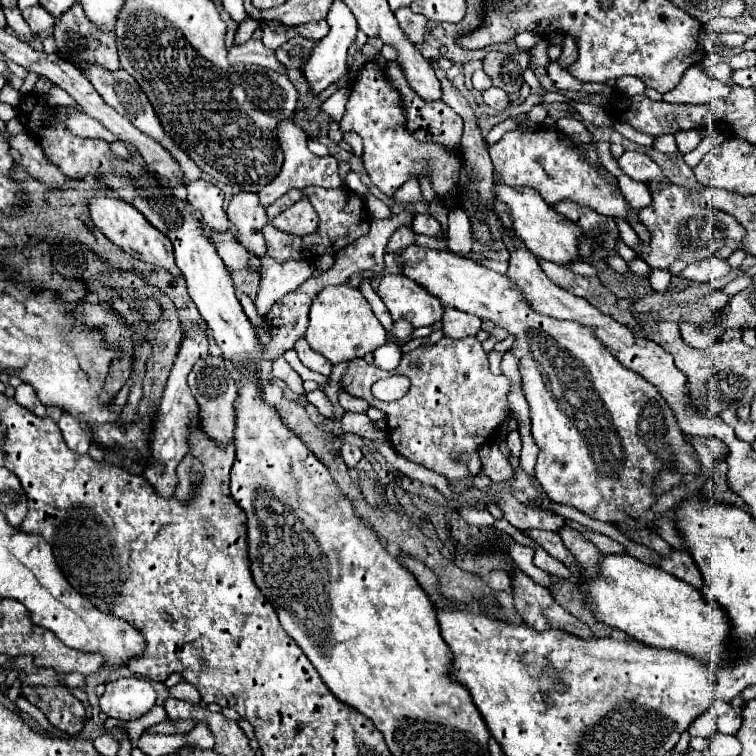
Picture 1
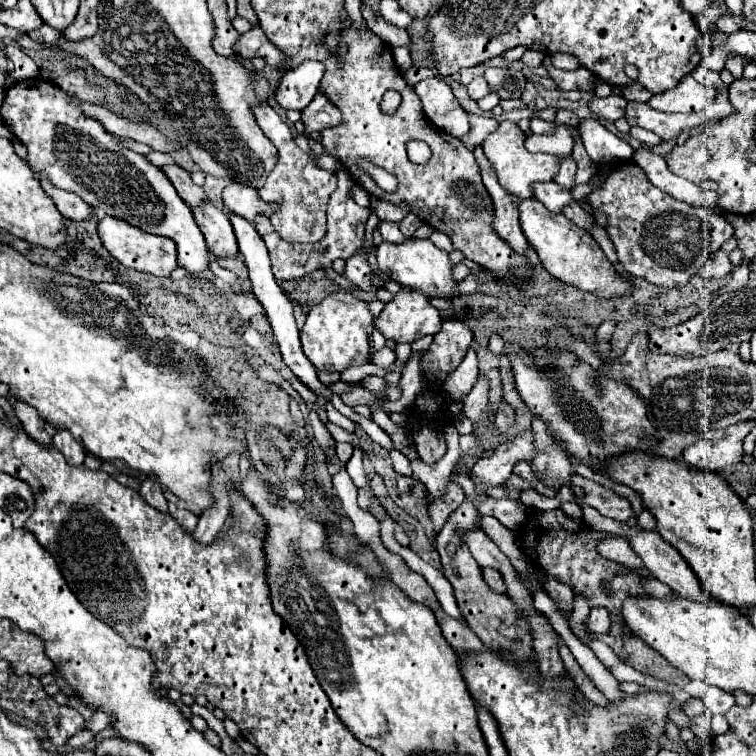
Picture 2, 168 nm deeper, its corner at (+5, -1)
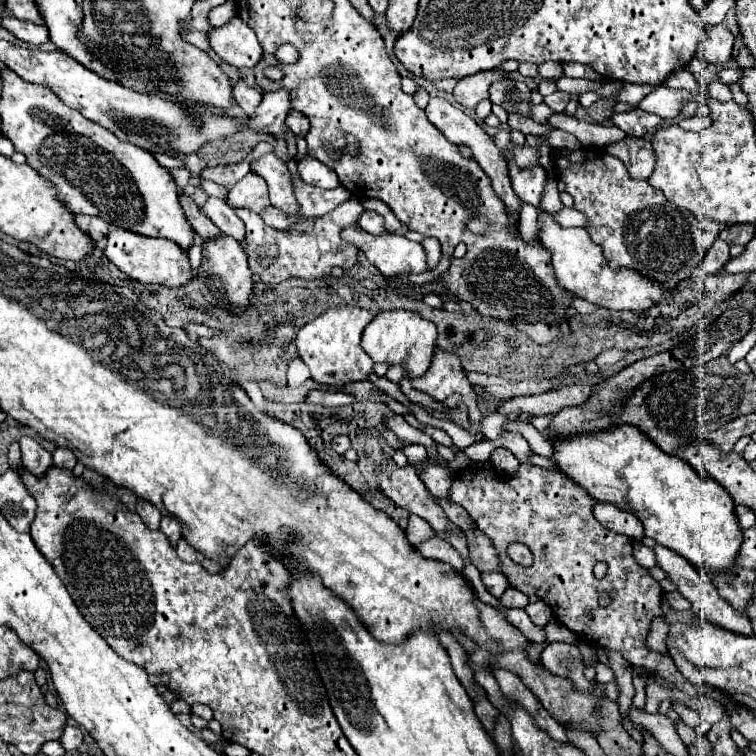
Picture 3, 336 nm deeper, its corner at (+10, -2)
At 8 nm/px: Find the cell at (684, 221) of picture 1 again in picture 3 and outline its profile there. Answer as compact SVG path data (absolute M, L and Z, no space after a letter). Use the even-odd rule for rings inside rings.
M562 149L560 153L556 153L556 167L558 179L564 181L566 191L574 197L574 209L582 211L588 217L588 225L584 229L602 247L604 257L612 269L630 267L662 285L674 287L692 275L692 271L700 265L706 249L718 239L718 233L726 227L724 223L698 219L694 213L676 207L664 197L662 191L650 187L648 181L630 179L624 163L620 163L616 157L604 155L602 149Z

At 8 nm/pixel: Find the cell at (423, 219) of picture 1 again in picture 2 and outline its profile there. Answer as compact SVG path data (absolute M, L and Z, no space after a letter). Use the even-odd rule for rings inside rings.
M409 212L409 214L399 222L399 228L401 228L401 232L403 232L407 238L411 238L421 224L423 224L423 220L421 220L417 214Z

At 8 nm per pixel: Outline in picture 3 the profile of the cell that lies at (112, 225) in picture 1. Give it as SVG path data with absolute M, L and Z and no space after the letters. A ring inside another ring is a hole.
M110 227L104 253L120 271L124 271L130 279L136 279L140 283L158 283L170 289L178 289L194 279L188 255L170 239L150 239L120 227Z

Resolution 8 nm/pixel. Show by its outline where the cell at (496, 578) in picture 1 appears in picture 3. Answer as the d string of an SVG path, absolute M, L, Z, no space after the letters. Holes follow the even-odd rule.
M492 571L492 573L482 573L482 583L486 587L486 591L490 595L494 595L496 599L508 589L508 579L500 573L500 571Z

